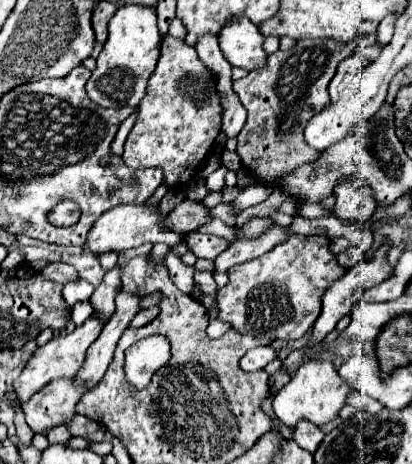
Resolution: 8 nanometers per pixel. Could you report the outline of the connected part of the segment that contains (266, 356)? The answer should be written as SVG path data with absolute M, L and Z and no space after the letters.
M258 346L258 348L252 348L242 360L240 360L240 368L244 372L256 372L256 370L262 370L268 362L276 360L276 352L272 346Z

